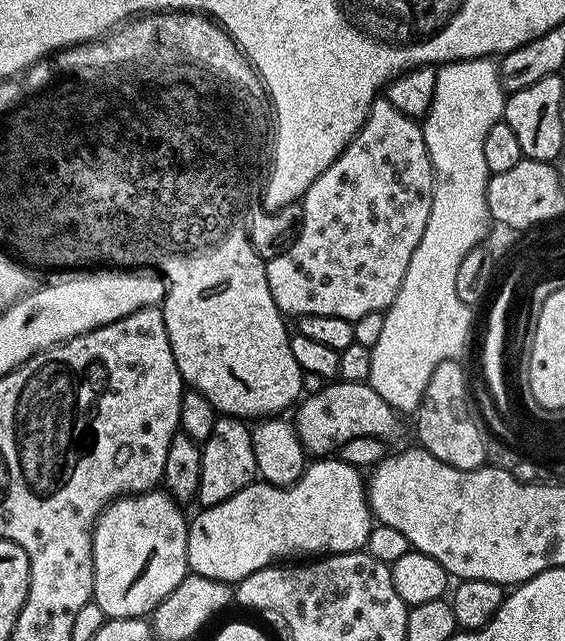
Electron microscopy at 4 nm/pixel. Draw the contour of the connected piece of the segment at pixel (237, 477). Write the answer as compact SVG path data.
M217 415L210 438L202 441L200 461L202 462L202 479L198 481L196 495L200 508L218 506L226 502L226 498L238 494L238 490L253 483L258 473L254 462L254 442L249 421L239 416Z

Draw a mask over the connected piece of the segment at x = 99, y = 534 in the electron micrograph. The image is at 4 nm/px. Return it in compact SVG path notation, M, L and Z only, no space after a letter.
M153 490L150 492L142 492L131 496L121 496L112 501L107 508L101 512L100 517L96 519L96 527L92 529L92 565L94 566L94 586L92 594L94 602L98 606L102 606L105 617L114 620L135 620L137 618L147 617L153 613L155 608L162 602L164 598L179 586L183 579L189 576L190 569L188 567L188 525L189 521L184 520L184 512L179 503L173 500L167 492L163 490Z

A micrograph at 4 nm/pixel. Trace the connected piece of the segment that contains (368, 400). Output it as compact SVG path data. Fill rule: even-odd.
M337 379L335 382L325 383L316 392L305 395L299 401L295 412L294 427L300 445L305 453L312 455L313 452L313 457L316 458L335 453L343 444L354 438L373 436L391 442L400 436L401 417L396 409L382 398L382 394L374 391L367 382L359 384Z

